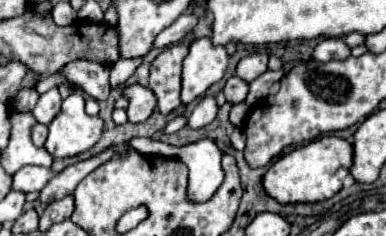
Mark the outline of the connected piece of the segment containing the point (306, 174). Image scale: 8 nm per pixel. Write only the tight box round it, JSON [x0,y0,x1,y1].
[265,136,353,204]

